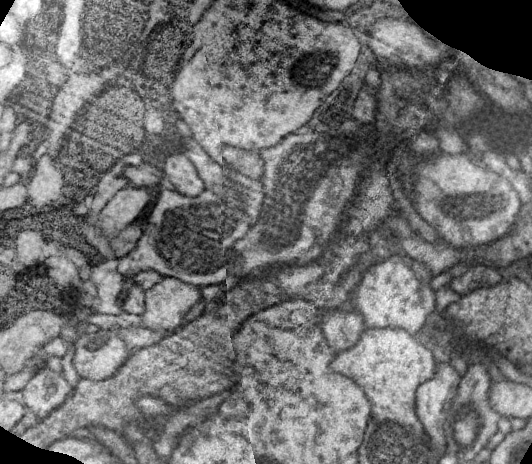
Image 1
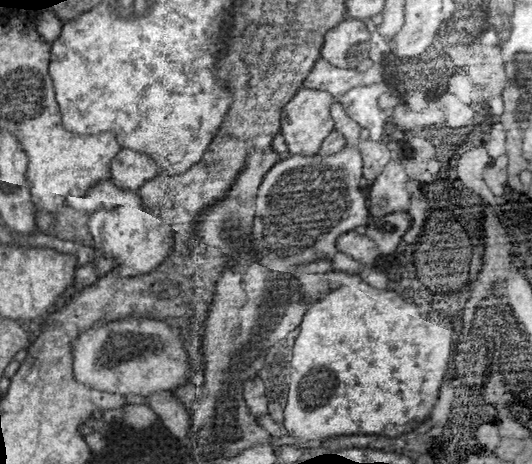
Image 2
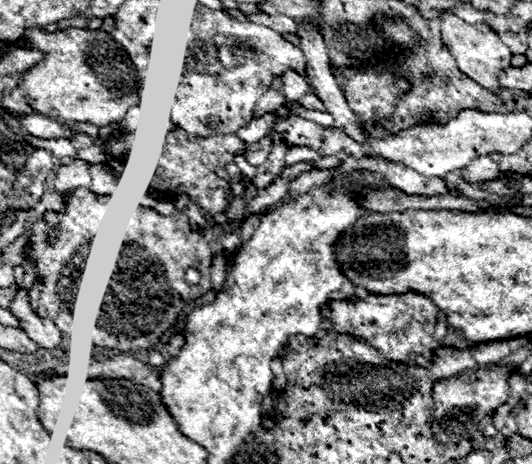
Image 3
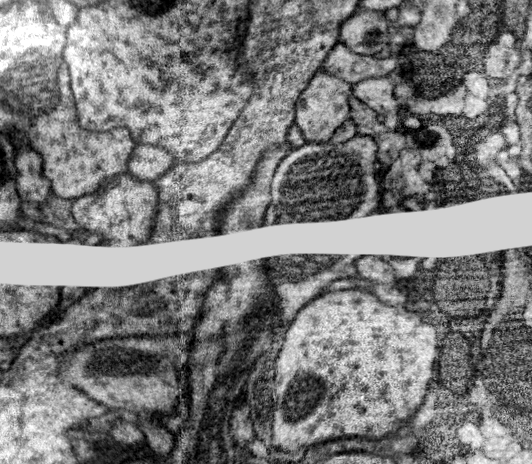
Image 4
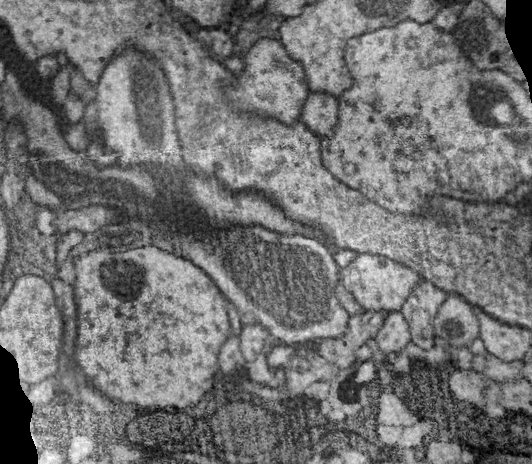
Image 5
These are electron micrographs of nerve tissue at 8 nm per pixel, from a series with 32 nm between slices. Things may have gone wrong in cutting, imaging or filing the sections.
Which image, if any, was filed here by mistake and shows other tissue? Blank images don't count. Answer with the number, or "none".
3

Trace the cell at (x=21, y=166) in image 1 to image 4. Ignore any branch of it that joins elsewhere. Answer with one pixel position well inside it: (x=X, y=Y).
(x=511, y=166)

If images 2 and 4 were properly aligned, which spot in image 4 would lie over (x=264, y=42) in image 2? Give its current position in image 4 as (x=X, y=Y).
(x=279, y=35)

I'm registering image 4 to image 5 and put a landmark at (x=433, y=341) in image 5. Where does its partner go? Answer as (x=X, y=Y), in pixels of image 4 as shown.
(x=385, y=58)

